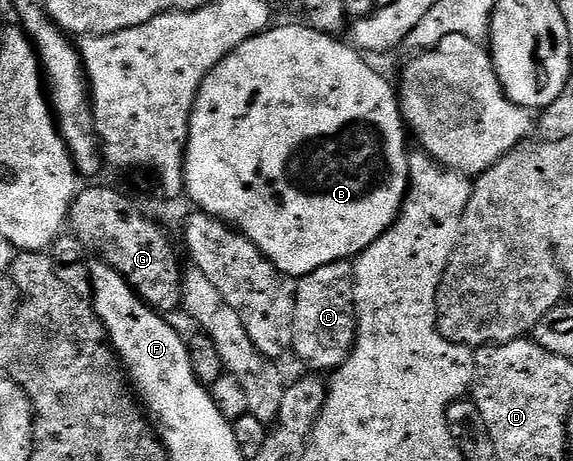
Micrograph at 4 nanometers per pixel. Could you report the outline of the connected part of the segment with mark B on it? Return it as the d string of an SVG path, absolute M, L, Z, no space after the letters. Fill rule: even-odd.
M304 23L301 24L285 24L282 28L276 28L276 26L270 27L259 35L252 36L247 42L243 42L243 46L239 46L234 52L227 54L227 58L219 61L215 66L215 70L211 70L211 74L207 74L207 78L195 98L195 106L189 119L189 141L185 147L185 192L187 196L190 196L190 198L197 203L196 207L200 209L200 211L206 212L208 216L214 216L216 220L224 220L226 224L232 226L236 231L240 232L242 236L249 239L278 270L284 272L285 275L290 278L306 276L315 270L319 270L323 266L331 266L340 260L352 261L354 258L360 256L362 252L365 252L367 246L378 243L383 233L397 221L397 216L401 213L405 195L409 192L409 169L411 167L411 152L405 149L407 129L405 120L401 117L399 96L395 91L394 85L392 88L392 86L365 61L368 59L366 59L356 47L350 46L348 43L345 45L344 42L341 41L341 38L337 36L329 36L326 32L320 32L314 28L310 28Z

